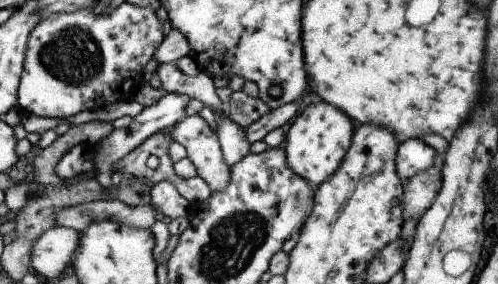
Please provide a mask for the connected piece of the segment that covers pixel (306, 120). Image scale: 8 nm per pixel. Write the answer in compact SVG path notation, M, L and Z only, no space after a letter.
M313 96L308 106L287 127L285 152L290 169L298 177L304 178L316 192L316 188L338 169L345 151L349 148L356 124L347 118L345 112L337 110L318 97Z

